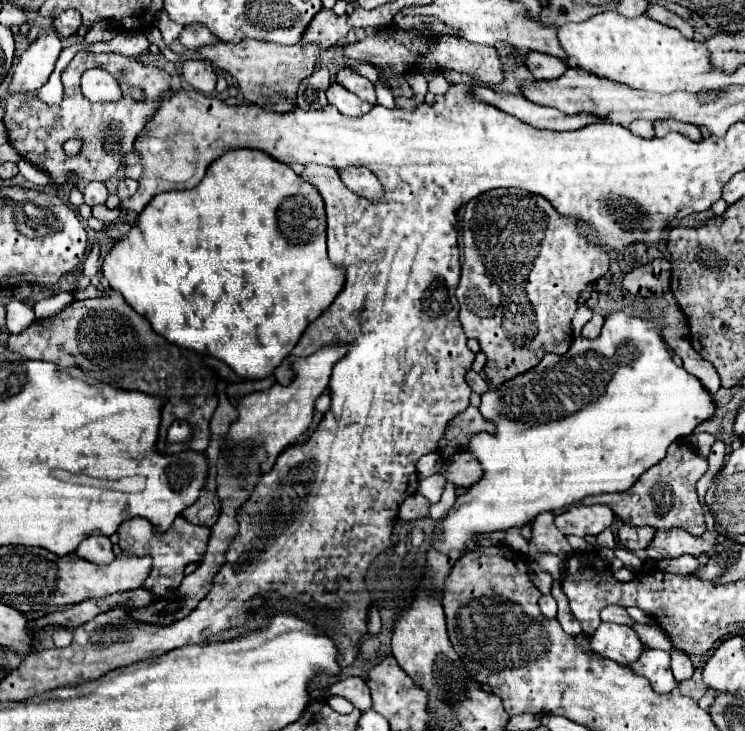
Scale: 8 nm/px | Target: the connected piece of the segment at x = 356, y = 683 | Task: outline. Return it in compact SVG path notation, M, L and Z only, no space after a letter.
M348 676L348 678L342 678L342 680L334 682L324 694L318 696L318 700L328 700L330 696L342 696L362 712L372 706L370 690L360 676Z

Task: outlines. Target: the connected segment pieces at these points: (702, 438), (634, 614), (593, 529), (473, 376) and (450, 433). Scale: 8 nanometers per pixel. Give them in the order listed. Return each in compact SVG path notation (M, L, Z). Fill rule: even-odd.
M696 432L693 435L697 440L698 452L703 457L705 457L705 459L707 459L711 447L714 444L714 442L717 440L717 438L713 434L706 433L706 432Z
M628 607L627 612L629 616L636 622L642 624L657 624L656 620L650 615L646 614L644 611L637 607Z
M572 506L556 516L556 526L560 532L576 536L596 536L606 530L614 520L608 506Z
M468 370L466 382L468 382L468 386L470 386L474 392L478 392L478 394L486 394L486 392L488 392L486 380L484 380L478 372L474 372L474 370Z
M468 406L464 412L456 414L448 426L446 432L442 436L442 440L438 442L438 452L442 454L442 458L450 458L460 450L466 450L466 446L470 444L470 438L478 432L488 432L492 434L496 428L492 422L488 422L486 418L482 418L480 410L474 406Z

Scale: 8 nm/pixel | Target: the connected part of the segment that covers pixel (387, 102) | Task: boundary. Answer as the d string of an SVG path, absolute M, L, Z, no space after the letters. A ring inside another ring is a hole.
M380 80L376 82L376 96L378 96L376 104L382 104L382 106L386 106L386 108L396 108L392 90L388 88L388 84L384 84L384 82L380 82Z

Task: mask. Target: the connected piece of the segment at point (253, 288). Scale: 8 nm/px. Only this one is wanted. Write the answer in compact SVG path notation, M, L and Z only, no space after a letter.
M262 150L226 152L222 158L218 158L218 162L210 164L204 180L196 188L182 190L182 192L156 194L148 202L148 206L140 212L132 230L108 250L102 264L102 274L108 280L110 288L118 290L138 314L150 320L156 334L164 336L168 342L176 346L214 354L216 358L222 358L222 362L226 362L238 376L252 378L252 380L270 376L272 370L286 356L290 356L292 348L296 346L306 326L314 322L314 318L318 318L334 302L336 294L342 290L346 282L346 272L338 264L332 264L326 252L326 210L324 210L324 200L320 192L312 184L304 182L288 164L276 162Z

